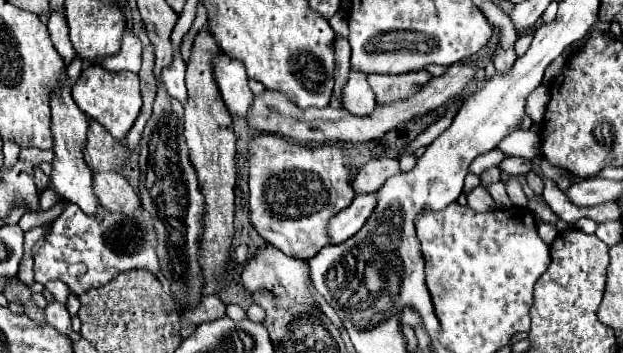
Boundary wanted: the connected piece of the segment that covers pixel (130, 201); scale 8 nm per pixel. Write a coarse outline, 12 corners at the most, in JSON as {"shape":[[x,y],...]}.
{"shape":[[95,173],[107,211],[133,213],[137,193],[121,173]]}

